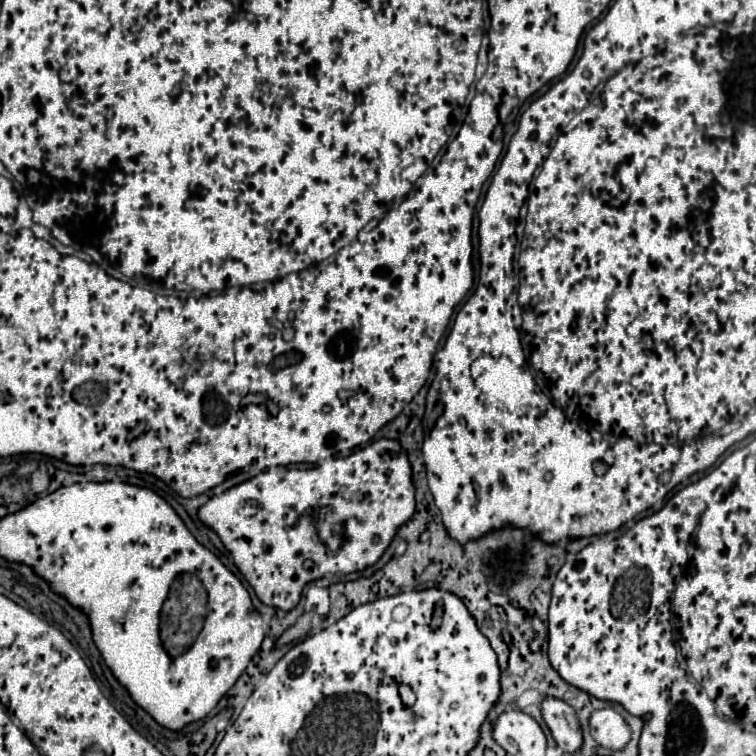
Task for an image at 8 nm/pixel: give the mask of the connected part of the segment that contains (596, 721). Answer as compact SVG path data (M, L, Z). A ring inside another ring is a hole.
M611 707L601 709L601 711L595 711L595 713L591 715L589 727L591 727L593 739L595 739L601 747L607 747L607 749L613 749L613 751L623 749L623 747L629 743L629 739L631 739L631 729L629 729L629 725L627 725L625 719L623 719L617 711L613 711Z

